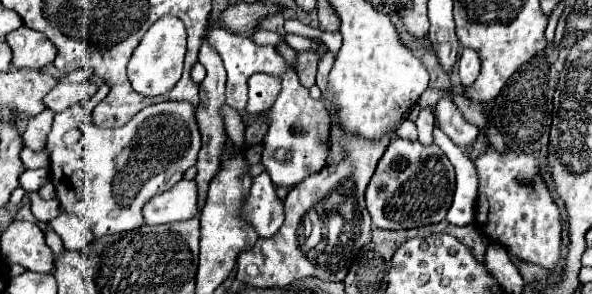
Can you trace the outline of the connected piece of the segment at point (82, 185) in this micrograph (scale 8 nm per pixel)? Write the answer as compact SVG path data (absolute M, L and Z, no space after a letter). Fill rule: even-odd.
M104 84L87 102L59 112L47 140L47 150L51 152L51 182L75 192L77 200L73 210L91 224L95 238L143 226L143 206L153 196L177 184L185 170L195 166L201 148L195 106L189 102L157 102L135 114L123 128L97 128L91 120L91 112L109 90Z

